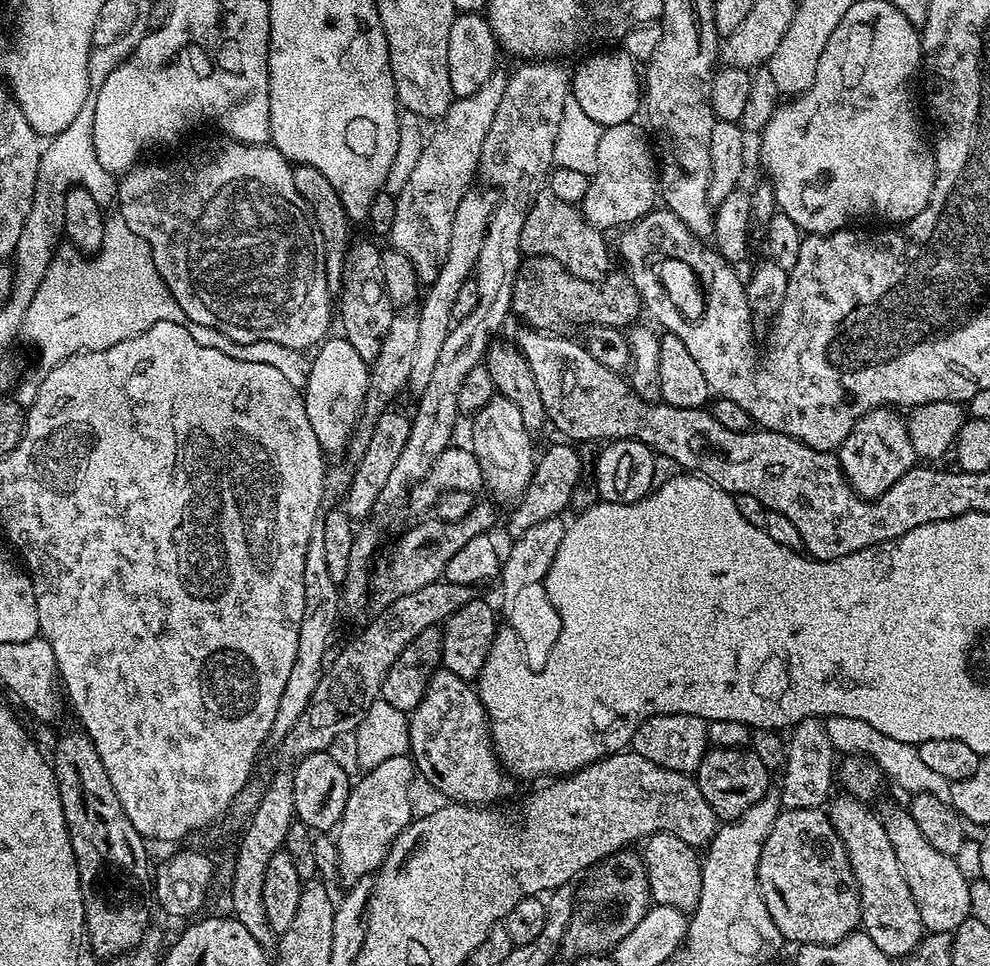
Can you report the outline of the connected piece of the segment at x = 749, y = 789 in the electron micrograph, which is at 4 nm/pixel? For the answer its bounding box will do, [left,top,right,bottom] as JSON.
[694,747,769,822]

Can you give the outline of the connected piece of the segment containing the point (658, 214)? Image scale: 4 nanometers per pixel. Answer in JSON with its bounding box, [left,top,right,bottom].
[619,206,694,309]

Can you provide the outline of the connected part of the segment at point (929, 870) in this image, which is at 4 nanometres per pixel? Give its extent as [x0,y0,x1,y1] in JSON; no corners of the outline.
[879,804,972,933]

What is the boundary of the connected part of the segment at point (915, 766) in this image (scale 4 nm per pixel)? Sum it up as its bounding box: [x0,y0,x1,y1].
[823,716,952,801]

